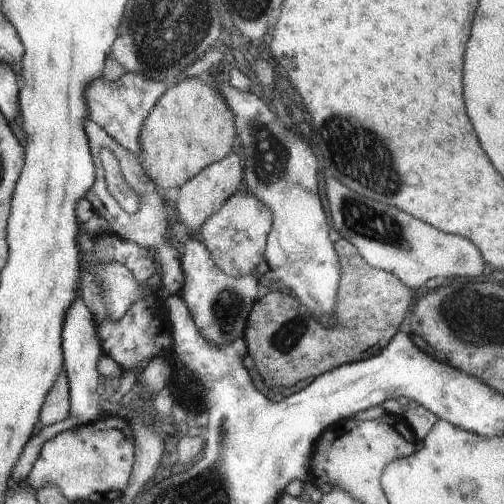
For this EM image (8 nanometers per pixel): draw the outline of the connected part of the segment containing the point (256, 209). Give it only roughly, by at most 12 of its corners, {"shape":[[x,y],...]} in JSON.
{"shape":[[236,191],[201,228],[214,264],[255,273],[270,209]]}

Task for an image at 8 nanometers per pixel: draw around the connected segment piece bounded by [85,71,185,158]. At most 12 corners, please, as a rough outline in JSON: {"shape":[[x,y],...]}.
{"shape":[[130,71],[85,90],[87,118],[141,158],[139,136],[164,91]]}

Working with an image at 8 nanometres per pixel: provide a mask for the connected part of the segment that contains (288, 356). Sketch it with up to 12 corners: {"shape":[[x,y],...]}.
{"shape":[[346,239],[335,325],[257,299],[243,339],[268,388],[378,356],[413,292]]}

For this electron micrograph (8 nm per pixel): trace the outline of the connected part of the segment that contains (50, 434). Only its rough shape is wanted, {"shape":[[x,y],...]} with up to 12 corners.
{"shape":[[72,415],[55,425],[45,426],[24,446],[12,479],[24,482],[44,443],[58,433],[75,429]]}

